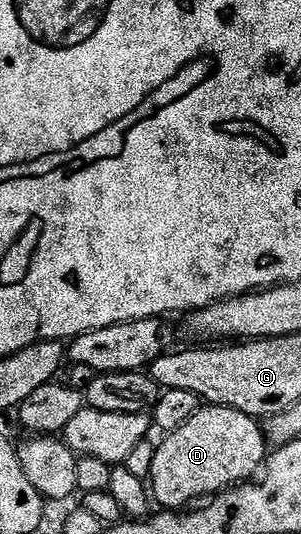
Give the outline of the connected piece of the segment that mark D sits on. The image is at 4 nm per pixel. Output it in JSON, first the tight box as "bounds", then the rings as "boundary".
{"bounds":[148,404,267,510],"boundary":[[[218,404],[202,406],[183,422],[183,426],[179,426],[179,430],[168,433],[158,446],[148,476],[152,499],[156,503],[158,500],[162,509],[181,510],[222,488],[254,479],[267,459],[267,436],[262,425],[260,428],[257,424],[260,423],[254,417],[234,408]]]}

